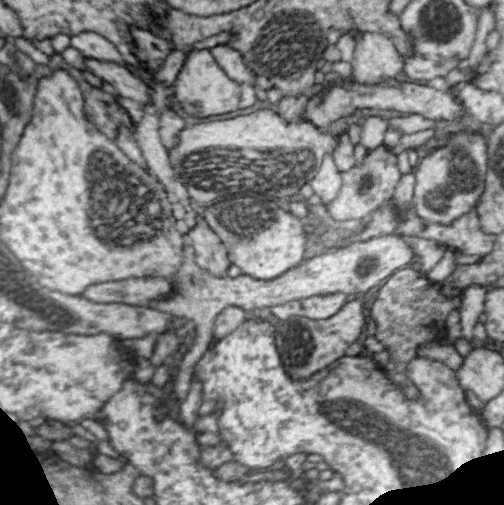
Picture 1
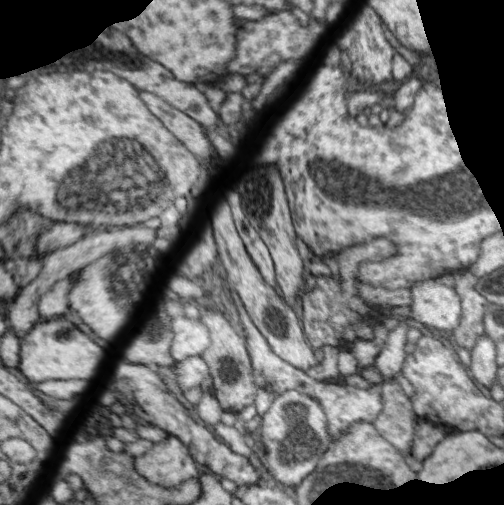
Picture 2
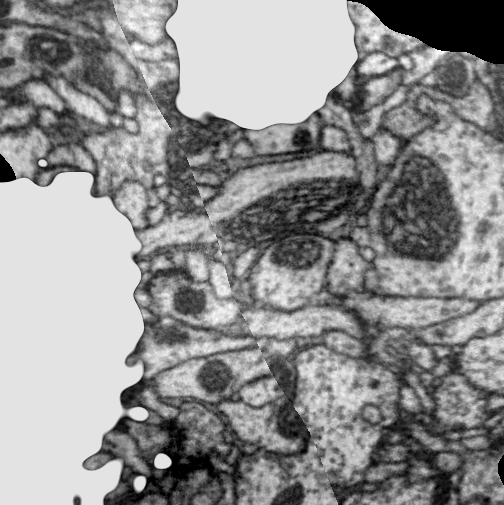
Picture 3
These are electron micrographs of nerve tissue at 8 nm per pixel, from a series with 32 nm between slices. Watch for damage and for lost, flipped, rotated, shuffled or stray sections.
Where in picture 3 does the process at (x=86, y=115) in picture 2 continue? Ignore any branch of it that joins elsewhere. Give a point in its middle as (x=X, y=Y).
(x=464, y=209)

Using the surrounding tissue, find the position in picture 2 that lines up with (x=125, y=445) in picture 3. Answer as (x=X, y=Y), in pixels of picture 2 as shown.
(x=385, y=362)

